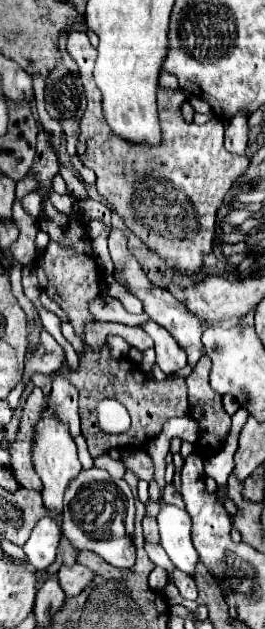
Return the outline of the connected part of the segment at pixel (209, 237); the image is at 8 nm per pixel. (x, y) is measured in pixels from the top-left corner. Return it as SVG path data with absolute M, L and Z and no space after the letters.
M71 29L67 33L67 51L79 67L79 75L83 79L85 97L87 97L87 109L81 117L77 157L81 159L81 163L85 167L95 171L95 175L97 175L95 187L97 187L99 195L115 209L115 213L123 219L127 229L131 233L135 233L151 251L159 253L161 259L175 263L187 275L199 273L199 269L203 265L203 253L211 253L217 209L223 203L225 193L237 181L237 177L243 175L245 169L249 167L249 159L245 155L233 155L233 153L225 151L221 119L213 117L205 125L185 123L185 119L181 117L181 105L187 97L181 89L175 89L175 91L163 89L163 87L157 89L157 107L159 107L159 123L161 123L161 145L159 147L149 147L143 143L131 143L127 139L121 139L107 125L103 109L101 109L101 91L97 89L97 85L93 81L95 47L89 43L87 33Z

